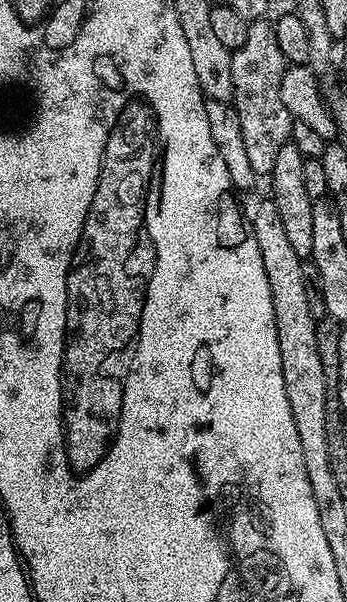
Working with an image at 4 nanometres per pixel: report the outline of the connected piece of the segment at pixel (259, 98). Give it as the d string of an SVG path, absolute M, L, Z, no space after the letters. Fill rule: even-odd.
M264 18L249 23L249 34L245 46L231 53L235 99L233 106L241 118L241 138L245 138L245 151L249 154L249 166L253 166L256 177L270 177L277 150L291 139L292 118L281 102L281 78L289 67L287 59L277 46L274 23Z

